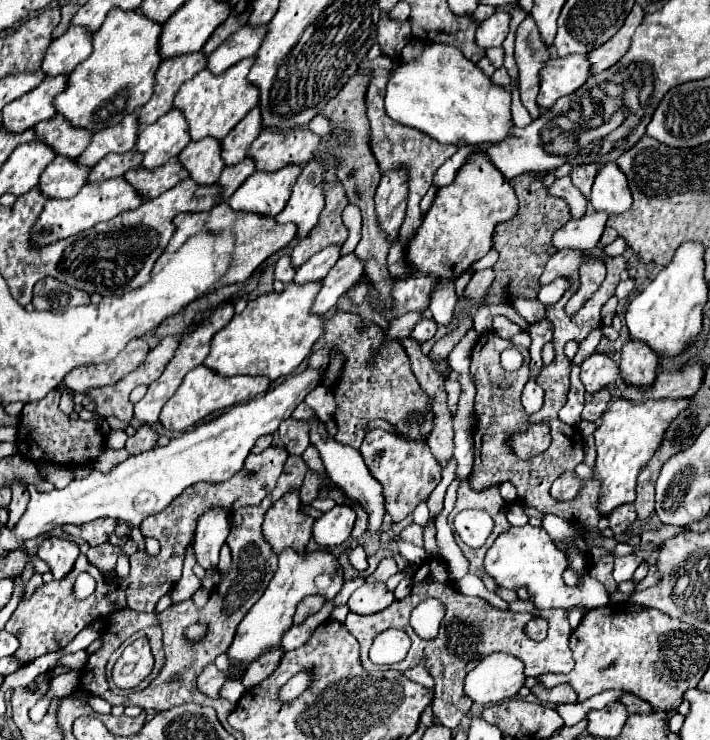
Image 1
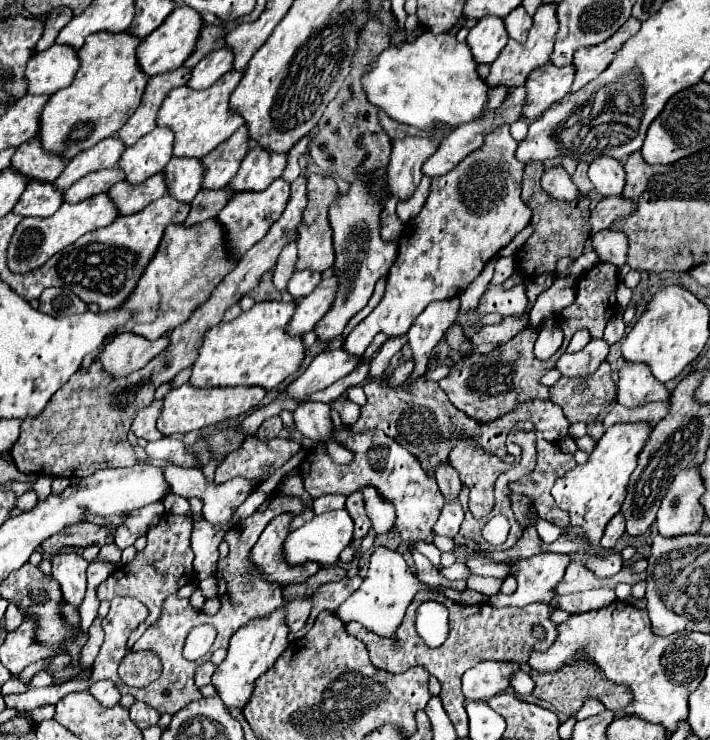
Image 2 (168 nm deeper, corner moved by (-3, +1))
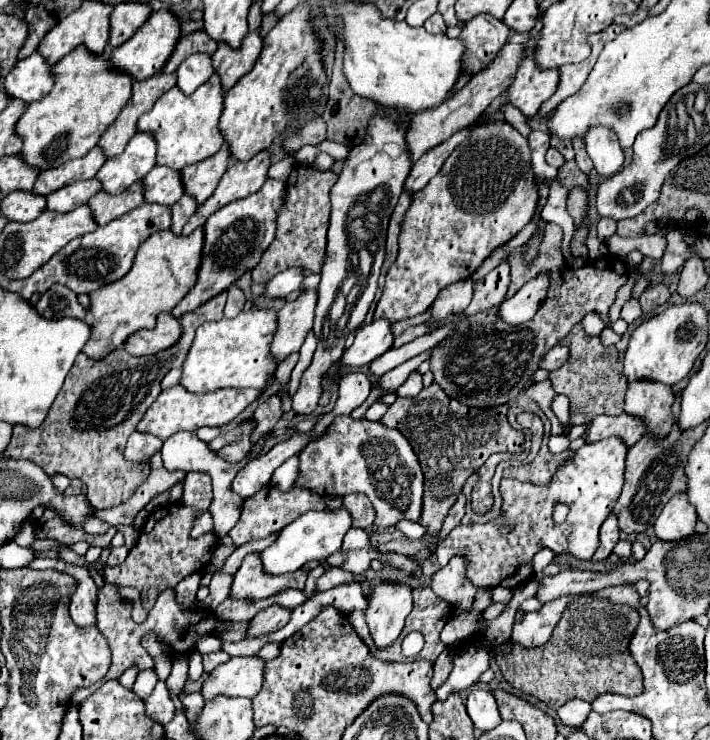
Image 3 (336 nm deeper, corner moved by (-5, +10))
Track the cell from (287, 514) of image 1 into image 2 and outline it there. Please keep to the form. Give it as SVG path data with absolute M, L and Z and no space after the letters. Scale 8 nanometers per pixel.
M291 515L275 517L265 527L259 541L249 553L249 561L261 573L261 577L269 579L269 583L277 583L279 587L287 587L293 583L305 583L311 575L319 571L319 565L311 561L297 565L297 567L289 567L283 561L283 541L289 533L291 519L293 519Z

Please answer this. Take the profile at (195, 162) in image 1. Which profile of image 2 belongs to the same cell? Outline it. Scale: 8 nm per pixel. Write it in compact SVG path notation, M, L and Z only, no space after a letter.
M173 157L165 165L163 175L165 175L167 193L181 203L189 203L201 189L201 179L205 175L205 169L197 159Z

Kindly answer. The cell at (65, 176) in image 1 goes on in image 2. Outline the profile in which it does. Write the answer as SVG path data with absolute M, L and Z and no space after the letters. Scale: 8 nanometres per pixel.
M31 181L17 205L13 207L15 215L21 217L49 217L63 205L63 193L49 183Z

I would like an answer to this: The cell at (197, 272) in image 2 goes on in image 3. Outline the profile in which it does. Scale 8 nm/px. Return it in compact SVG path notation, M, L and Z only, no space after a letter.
M199 226L199 230L193 230L189 236L173 234L171 230L151 234L139 248L135 266L127 276L123 276L119 282L113 282L113 286L105 286L103 290L89 294L93 330L83 352L89 358L105 358L111 350L121 348L129 334L143 328L155 328L157 316L161 312L171 312L195 286L203 256L203 240L203 226Z

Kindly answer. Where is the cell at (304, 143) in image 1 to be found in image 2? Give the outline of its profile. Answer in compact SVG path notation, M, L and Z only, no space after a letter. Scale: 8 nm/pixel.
M251 147L237 175L229 181L229 189L233 195L241 191L263 191L275 179L281 177L285 165L287 165L287 155L269 153L261 147Z

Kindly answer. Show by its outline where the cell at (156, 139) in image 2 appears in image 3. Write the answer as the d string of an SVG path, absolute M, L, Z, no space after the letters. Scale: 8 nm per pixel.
M137 132L137 134L129 140L127 148L125 148L119 156L109 158L109 160L103 164L103 168L99 170L97 178L103 182L103 190L107 190L107 192L111 192L111 194L119 194L119 192L123 192L123 190L127 190L133 182L145 178L147 172L157 164L157 162L155 162L155 154L157 154L157 150L155 150L155 136L153 136L153 134L147 134L147 132Z

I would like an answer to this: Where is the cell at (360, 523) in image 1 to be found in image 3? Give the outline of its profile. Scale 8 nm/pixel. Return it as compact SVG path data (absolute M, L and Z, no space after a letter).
M357 492L347 494L343 498L343 506L351 512L355 528L367 530L367 528L373 526L373 522L375 522L375 508L373 508L373 504L371 504L371 500L367 496L357 494Z

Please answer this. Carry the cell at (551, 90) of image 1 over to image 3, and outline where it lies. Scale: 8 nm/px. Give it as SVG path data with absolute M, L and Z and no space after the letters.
M525 58L509 88L509 102L527 118L535 116L539 106L555 94L559 86L559 68L539 68L535 58Z

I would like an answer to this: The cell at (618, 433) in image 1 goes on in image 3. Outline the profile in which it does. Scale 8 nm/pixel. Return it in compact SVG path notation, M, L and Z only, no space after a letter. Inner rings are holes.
M611 436L579 448L571 460L559 466L551 478L553 482L547 486L503 478L499 488L503 496L503 520L457 526L451 530L435 548L439 564L447 566L451 556L461 554L469 562L467 578L475 586L515 588L533 576L531 558L543 546L551 548L555 554L567 552L581 560L589 560L599 548L599 528L615 508L621 494L625 456L627 444L619 440L619 436ZM555 502L565 502L569 506L569 514L563 524L555 524L551 518Z

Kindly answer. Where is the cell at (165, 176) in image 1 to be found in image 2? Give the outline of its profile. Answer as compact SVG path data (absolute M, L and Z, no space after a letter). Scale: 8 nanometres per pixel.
M157 173L139 185L121 181L109 189L109 199L113 199L119 215L133 215L143 207L147 207L149 203L153 203L155 199L161 199L163 195L165 195L163 173Z

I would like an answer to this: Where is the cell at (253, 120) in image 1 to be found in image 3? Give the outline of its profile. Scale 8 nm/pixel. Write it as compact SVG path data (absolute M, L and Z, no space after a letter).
M225 142L217 154L205 158L203 162L195 162L181 170L181 178L185 184L185 192L197 198L197 204L203 204L213 190L217 188L221 176L227 172L231 162L231 150Z

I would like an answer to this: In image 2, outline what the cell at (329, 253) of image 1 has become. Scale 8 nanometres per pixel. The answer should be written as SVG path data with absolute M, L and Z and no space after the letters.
M295 271L293 277L289 279L287 283L287 291L291 293L293 299L299 299L299 297L305 297L309 295L317 283L321 281L321 273L311 273L311 271Z

